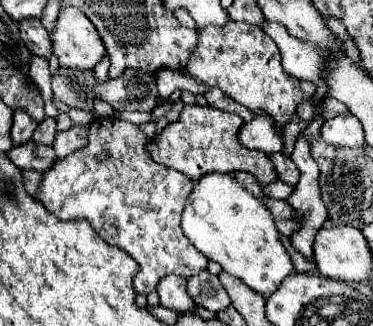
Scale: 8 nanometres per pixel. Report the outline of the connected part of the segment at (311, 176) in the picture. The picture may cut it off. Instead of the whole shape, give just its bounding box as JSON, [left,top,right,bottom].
[288,115,328,261]

